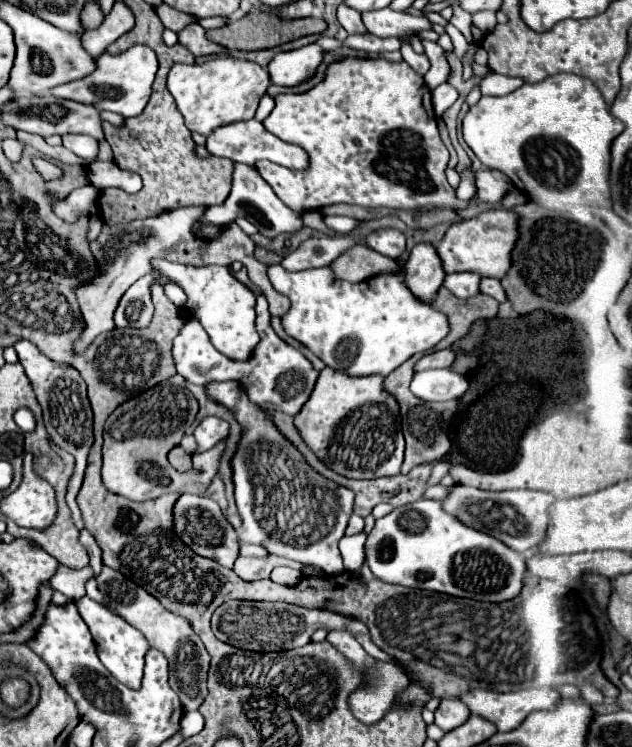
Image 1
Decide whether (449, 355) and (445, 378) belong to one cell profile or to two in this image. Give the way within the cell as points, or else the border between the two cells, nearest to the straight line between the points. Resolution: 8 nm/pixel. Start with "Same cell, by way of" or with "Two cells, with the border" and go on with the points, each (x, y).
Two cells, with the border (416, 372), (424, 371), (427, 369), (440, 369), (445, 367), (451, 368)

